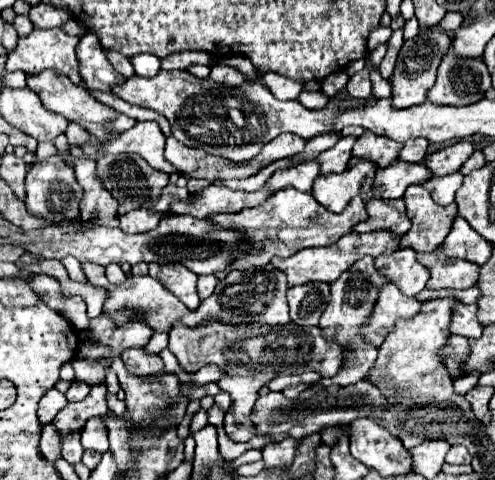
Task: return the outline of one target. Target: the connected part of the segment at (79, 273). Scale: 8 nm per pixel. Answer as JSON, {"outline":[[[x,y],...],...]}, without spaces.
{"outline":[[[65,256],[61,262],[63,262],[63,266],[67,268],[71,280],[83,280],[83,270],[81,270],[81,264],[79,264],[77,258],[73,258],[73,256]]]}

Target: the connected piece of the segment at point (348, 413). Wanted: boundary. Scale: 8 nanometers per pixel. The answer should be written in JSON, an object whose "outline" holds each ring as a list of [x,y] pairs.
{"outline":[[[365,378],[349,386],[313,384],[293,400],[285,398],[281,392],[269,392],[267,396],[259,396],[255,402],[251,420],[257,426],[257,434],[269,434],[273,442],[281,442],[287,436],[303,438],[313,432],[321,432],[327,426],[349,426],[351,420],[357,418],[383,418],[387,410],[391,410],[387,396],[383,396],[383,392]]]}

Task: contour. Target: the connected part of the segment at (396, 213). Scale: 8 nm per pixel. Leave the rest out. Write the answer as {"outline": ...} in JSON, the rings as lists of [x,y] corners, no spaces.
{"outline":[[[369,198],[367,200],[367,222],[355,226],[355,232],[373,232],[373,230],[391,230],[397,234],[405,234],[411,228],[411,220],[405,214],[403,198],[399,200],[383,200],[383,198]]]}

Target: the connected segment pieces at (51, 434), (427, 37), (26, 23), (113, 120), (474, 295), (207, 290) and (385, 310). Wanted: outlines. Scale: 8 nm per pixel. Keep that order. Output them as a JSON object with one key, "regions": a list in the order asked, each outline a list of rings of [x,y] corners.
{"regions":[[[[47,424],[43,428],[43,436],[41,436],[41,452],[49,462],[59,460],[61,456],[61,434],[55,430],[55,424]]],[[[421,30],[419,36],[405,40],[399,58],[397,58],[397,66],[391,78],[391,88],[393,88],[393,96],[391,96],[391,104],[395,108],[407,108],[407,106],[415,106],[415,104],[423,104],[423,100],[427,100],[427,92],[433,88],[435,84],[435,74],[437,68],[443,60],[443,56],[449,52],[451,48],[451,34],[443,32],[443,30]]],[[[17,16],[15,22],[13,22],[13,26],[15,26],[15,30],[17,30],[19,36],[29,36],[35,30],[35,26],[31,24],[31,20],[27,16]]],[[[45,70],[45,72],[39,72],[35,76],[27,76],[27,86],[37,92],[37,96],[41,98],[43,106],[55,114],[61,114],[63,118],[67,118],[69,122],[75,122],[79,124],[81,128],[85,128],[91,136],[99,138],[99,140],[107,140],[111,136],[117,136],[121,134],[123,130],[129,130],[131,126],[135,126],[137,120],[117,112],[115,108],[109,108],[105,104],[101,104],[87,88],[83,86],[77,86],[73,84],[67,76],[59,76],[57,72],[51,72],[51,70]]],[[[471,286],[467,290],[455,290],[453,292],[463,304],[471,304],[471,302],[477,302],[479,300],[479,288],[477,286]]],[[[201,276],[199,278],[199,296],[201,296],[201,300],[209,298],[213,294],[215,286],[217,286],[217,278],[215,276]]],[[[387,284],[379,292],[369,324],[361,330],[365,340],[375,346],[381,346],[391,332],[391,324],[395,324],[395,320],[399,318],[411,318],[419,314],[421,306],[423,302],[417,300],[417,296],[403,296],[403,292],[395,288],[395,284]]]]}

